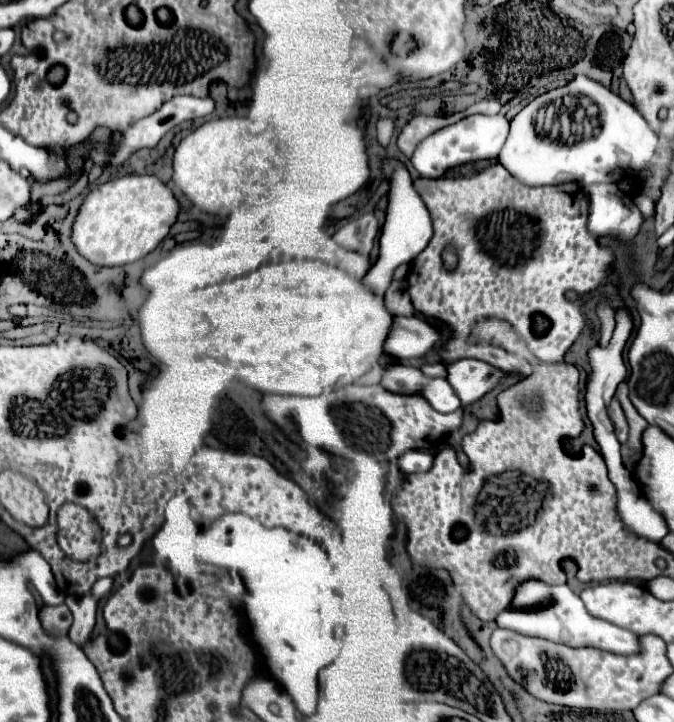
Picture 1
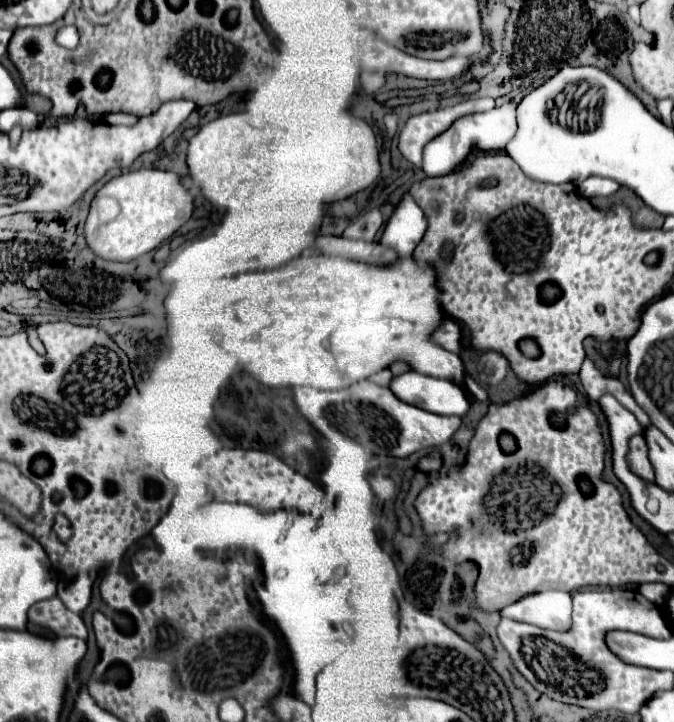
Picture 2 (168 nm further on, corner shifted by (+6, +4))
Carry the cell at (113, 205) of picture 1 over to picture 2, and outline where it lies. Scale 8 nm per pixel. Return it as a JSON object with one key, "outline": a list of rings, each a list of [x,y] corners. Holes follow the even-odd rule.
{"outline":[[[136,170],[112,178],[96,192],[84,224],[84,238],[98,258],[130,262],[158,248],[190,218],[190,214],[192,198],[174,172]],[[110,200],[114,200],[118,208],[114,202],[110,206]]]}

